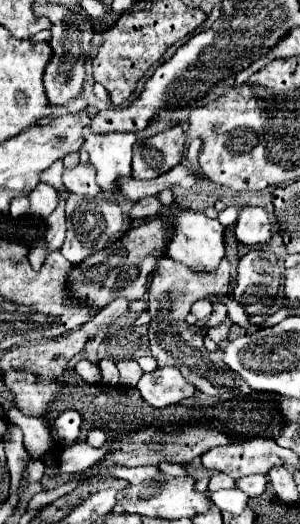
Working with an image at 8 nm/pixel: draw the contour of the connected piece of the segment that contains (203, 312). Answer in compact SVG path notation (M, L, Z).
M199 300L195 302L190 311L199 321L202 321L212 314L213 309L211 303L208 300Z

